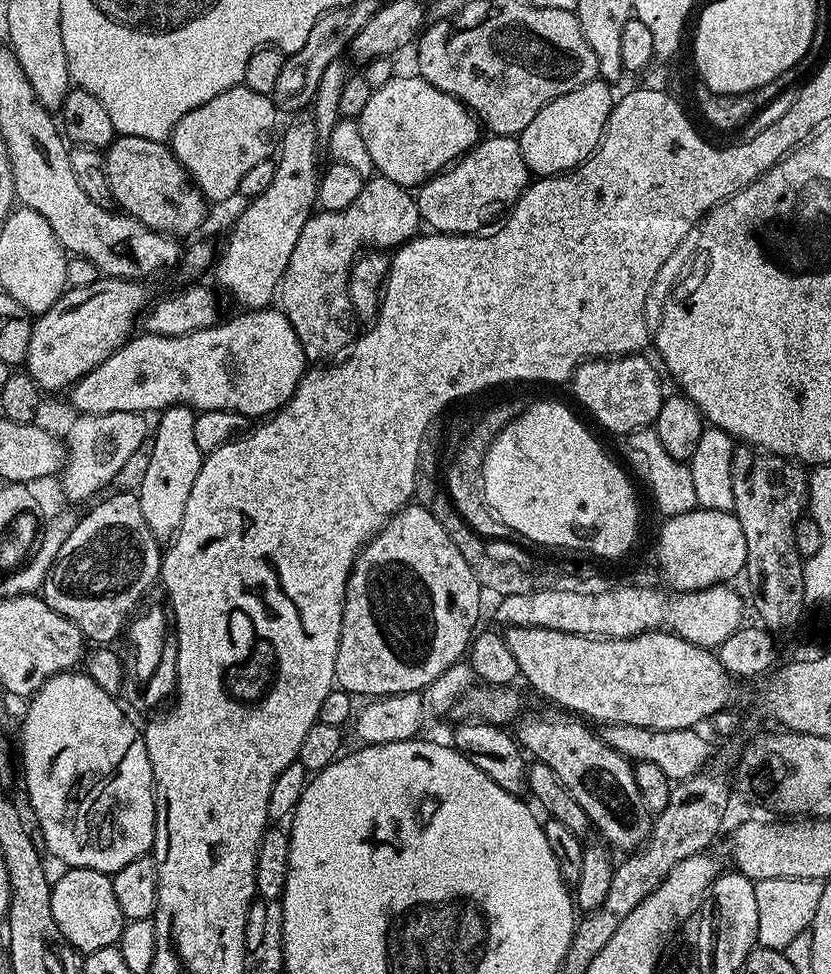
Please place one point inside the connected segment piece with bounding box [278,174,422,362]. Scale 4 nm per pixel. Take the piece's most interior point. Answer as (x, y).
(313, 293)

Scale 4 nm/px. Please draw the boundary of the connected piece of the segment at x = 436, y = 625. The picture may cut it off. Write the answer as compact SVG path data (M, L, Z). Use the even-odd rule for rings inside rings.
M415 502L409 503L407 508L396 513L388 521L387 526L374 539L369 540L356 555L356 561L346 582L342 630L340 631L338 658L336 659L336 684L345 692L352 693L356 698L360 698L360 696L364 696L363 698L398 696L402 692L422 691L426 686L433 684L452 664L461 663L478 628L476 623L480 620L480 596L482 596L482 589L474 578L470 566L466 566L466 558L462 558L462 554L458 554L458 546L454 546L454 542L450 542L450 534L446 534L446 530L442 530L438 518L434 518L431 507L421 507Z

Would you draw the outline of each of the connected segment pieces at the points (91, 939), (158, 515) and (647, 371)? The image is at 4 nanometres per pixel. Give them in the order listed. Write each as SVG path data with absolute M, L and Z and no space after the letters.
M93 868L64 870L60 877L55 877L52 885L50 911L54 913L54 922L58 922L58 930L62 930L62 938L66 938L77 953L87 954L120 943L126 921L114 899L114 886L109 873Z
M173 404L171 408L165 408L159 413L157 420L160 421L154 424L150 466L146 466L146 474L140 483L138 495L142 518L146 518L146 526L150 526L157 538L171 538L179 532L182 514L186 514L186 498L190 498L194 478L198 478L202 453L198 450L198 442L194 442L196 417L197 413L188 405Z
M633 354L585 360L572 375L570 387L577 402L606 431L631 434L655 425L658 410L662 410L666 389L660 385L657 365L652 365L646 357L644 354Z

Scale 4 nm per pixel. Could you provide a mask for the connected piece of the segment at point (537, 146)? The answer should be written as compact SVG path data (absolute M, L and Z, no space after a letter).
M599 78L591 80L578 90L570 90L570 94L554 98L534 114L534 122L518 137L522 158L533 177L561 176L563 172L570 172L600 147L614 103L614 95L608 88L611 87Z

